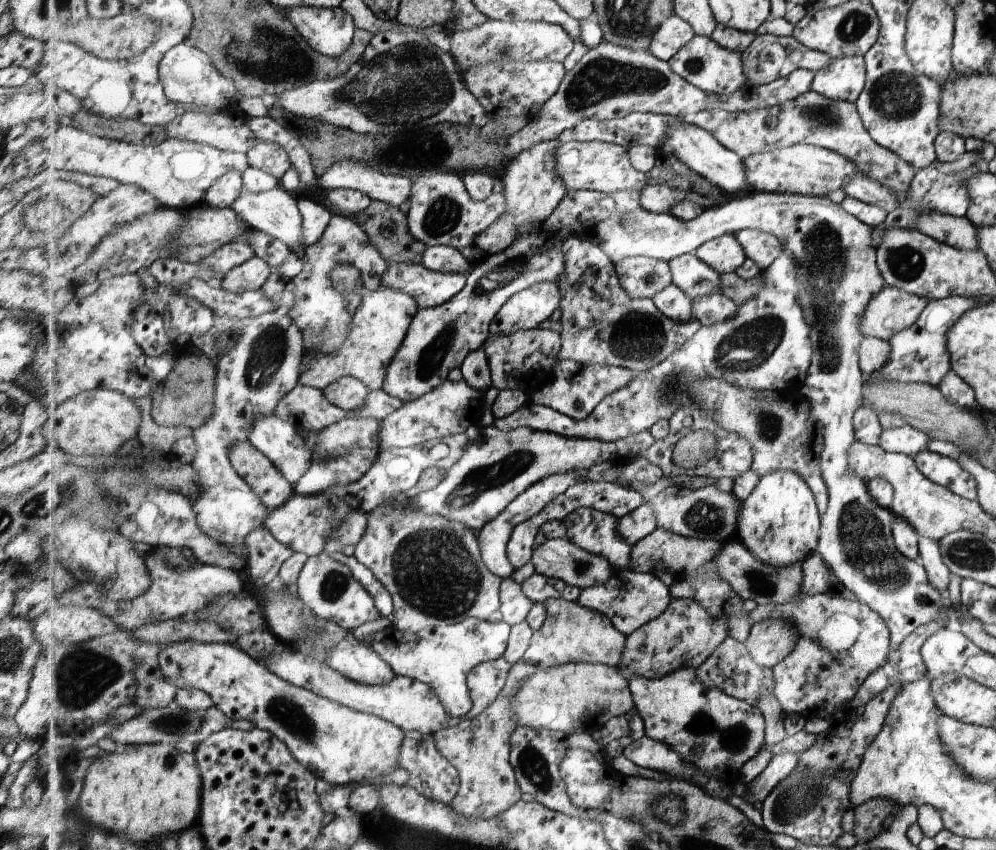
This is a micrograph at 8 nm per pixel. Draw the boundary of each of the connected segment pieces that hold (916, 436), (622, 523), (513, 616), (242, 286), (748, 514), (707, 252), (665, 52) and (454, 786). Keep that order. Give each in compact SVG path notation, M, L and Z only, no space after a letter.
M904 424L884 430L879 446L890 453L903 453L913 457L926 449L929 440L926 433Z
M644 502L639 508L618 519L618 531L631 546L657 528L654 512Z
M511 577L502 582L500 613L502 620L511 626L527 621L535 603L525 594L522 584Z
M255 256L230 270L222 280L221 286L232 293L258 291L269 276L271 276L269 264L261 257Z
M773 471L760 477L753 494L742 503L737 537L753 556L774 567L788 567L805 562L818 552L822 517L818 501L807 481L793 471Z
M731 233L705 242L695 254L720 275L736 273L747 260L743 245L738 241L738 237Z
M674 14L663 24L653 36L649 51L661 60L670 61L696 35L691 23Z
M418 730L405 731L399 767L409 774L407 786L415 787L421 794L450 805L458 795L461 783L459 769L439 754L431 734L421 734Z

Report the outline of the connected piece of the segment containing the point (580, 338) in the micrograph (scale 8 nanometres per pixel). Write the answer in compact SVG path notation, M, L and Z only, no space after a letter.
M569 236L562 255L566 273L558 283L563 300L560 304L562 328L560 347L556 350L557 361L570 362L577 368L593 363L621 365L640 374L666 361L673 350L679 350L685 340L695 336L702 327L697 318L684 323L671 320L649 297L627 296L628 291L620 282L616 265L596 243Z

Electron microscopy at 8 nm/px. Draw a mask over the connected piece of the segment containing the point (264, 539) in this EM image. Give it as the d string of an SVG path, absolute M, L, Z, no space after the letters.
M265 526L252 532L245 543L250 548L248 573L259 589L276 583L283 563L295 553Z

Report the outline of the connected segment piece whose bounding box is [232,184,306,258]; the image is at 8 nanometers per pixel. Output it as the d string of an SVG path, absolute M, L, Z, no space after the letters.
M281 184L264 193L243 192L232 206L243 220L246 220L252 230L267 233L273 238L285 241L287 246L299 258L306 253L303 238L304 218L299 208L298 198L287 191Z

